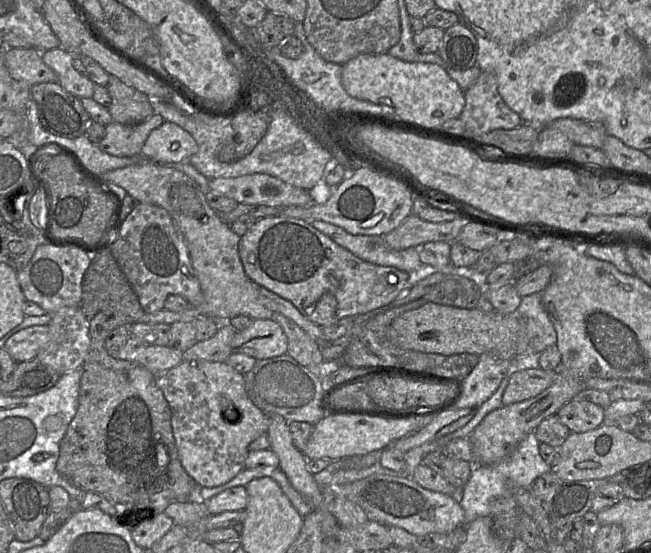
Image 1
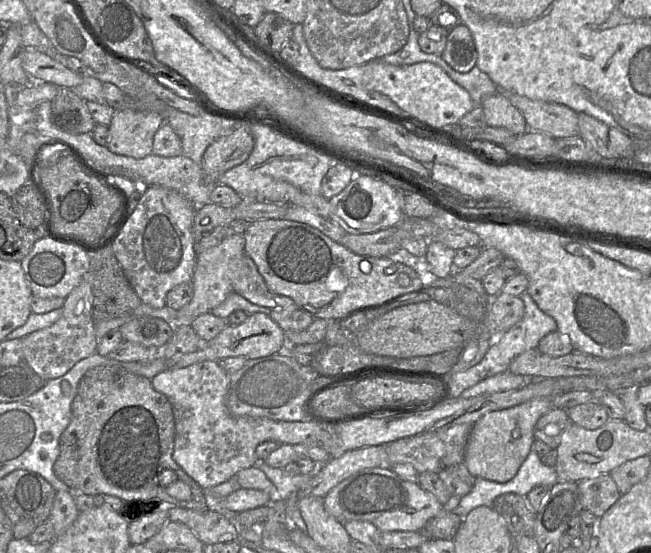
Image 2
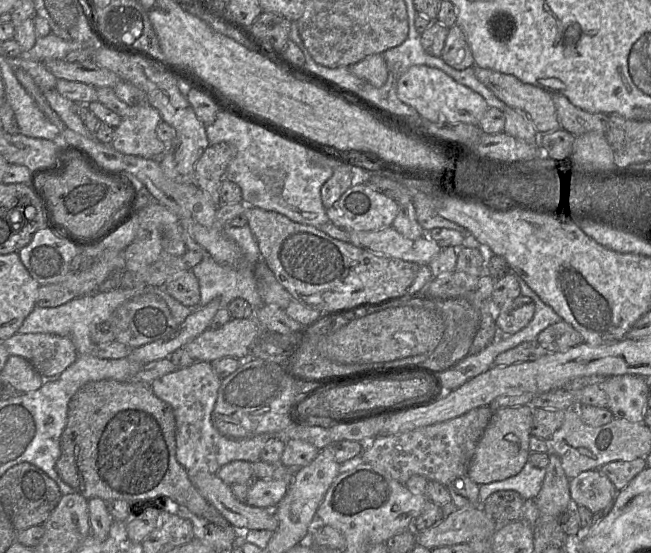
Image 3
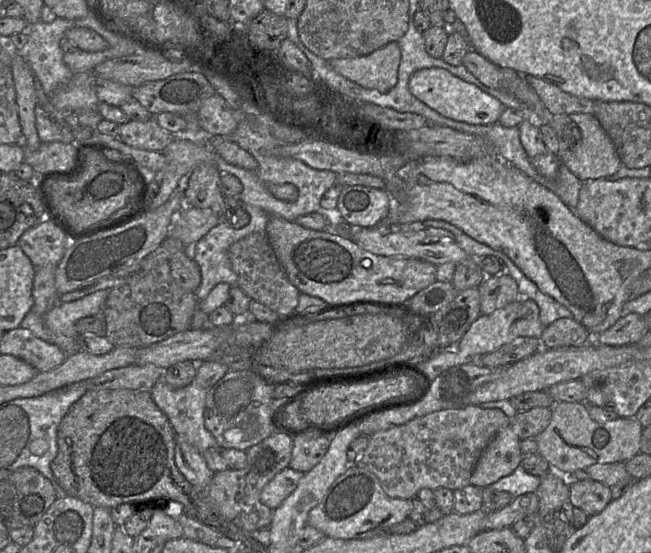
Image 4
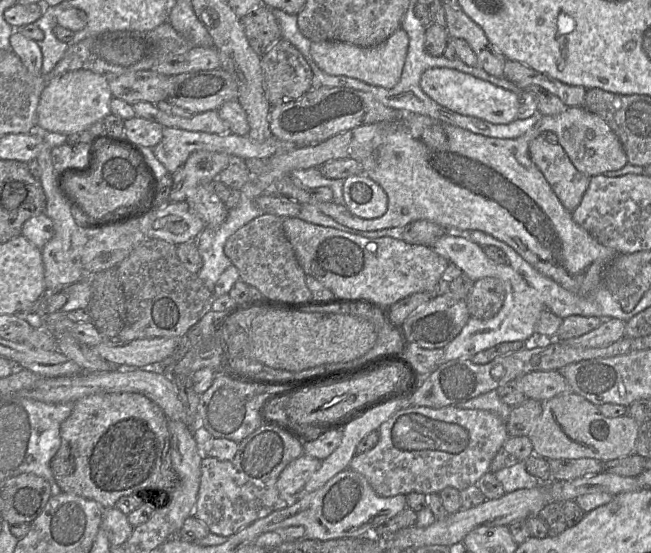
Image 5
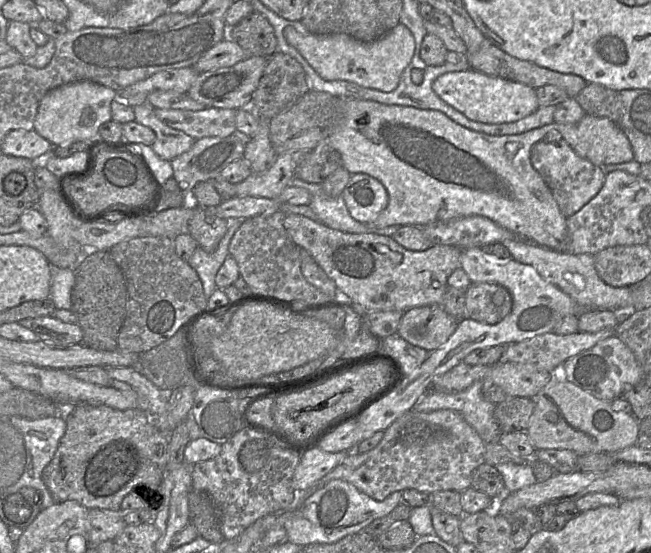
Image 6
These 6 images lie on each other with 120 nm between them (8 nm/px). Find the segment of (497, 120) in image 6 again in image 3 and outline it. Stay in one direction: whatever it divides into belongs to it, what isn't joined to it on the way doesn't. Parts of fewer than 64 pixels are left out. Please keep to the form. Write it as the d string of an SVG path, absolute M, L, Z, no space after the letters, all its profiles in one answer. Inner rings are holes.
M426 65L410 67L397 82L397 97L413 107L420 118L437 123L478 124L489 108L485 99L472 89L456 82L438 68Z

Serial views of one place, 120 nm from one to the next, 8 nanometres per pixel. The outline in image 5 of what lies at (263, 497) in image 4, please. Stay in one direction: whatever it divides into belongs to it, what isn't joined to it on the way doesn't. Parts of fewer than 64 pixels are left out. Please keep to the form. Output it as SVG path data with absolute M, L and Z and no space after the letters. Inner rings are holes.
M306 454L300 455L290 462L280 473L276 486L279 493L284 498L296 499L301 494L301 490L306 482L322 464L322 460Z

